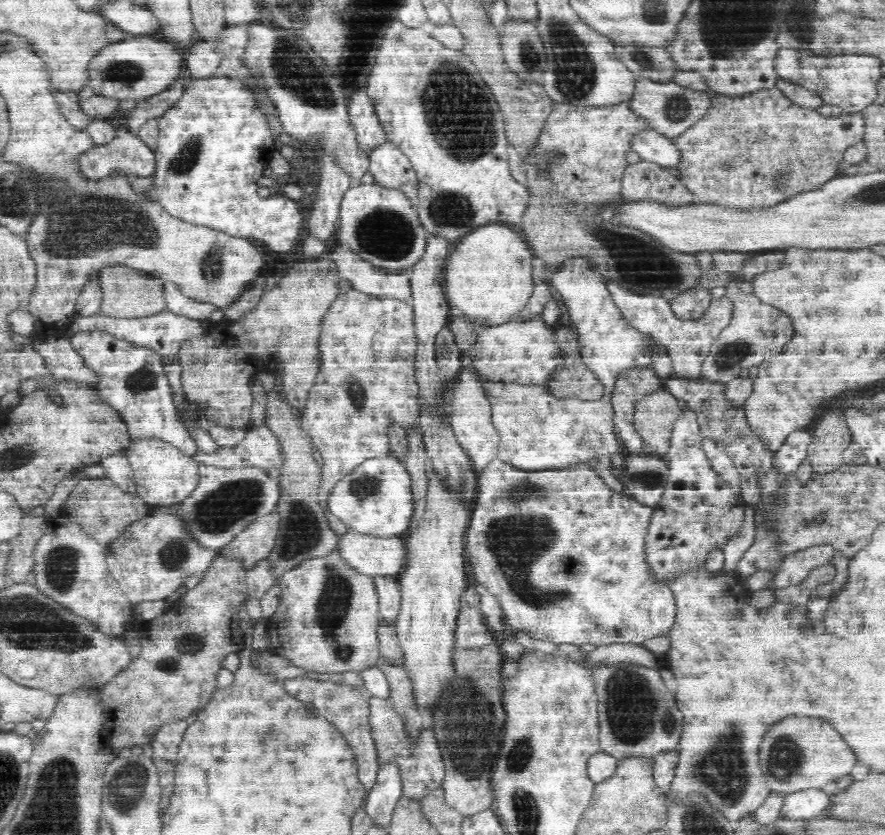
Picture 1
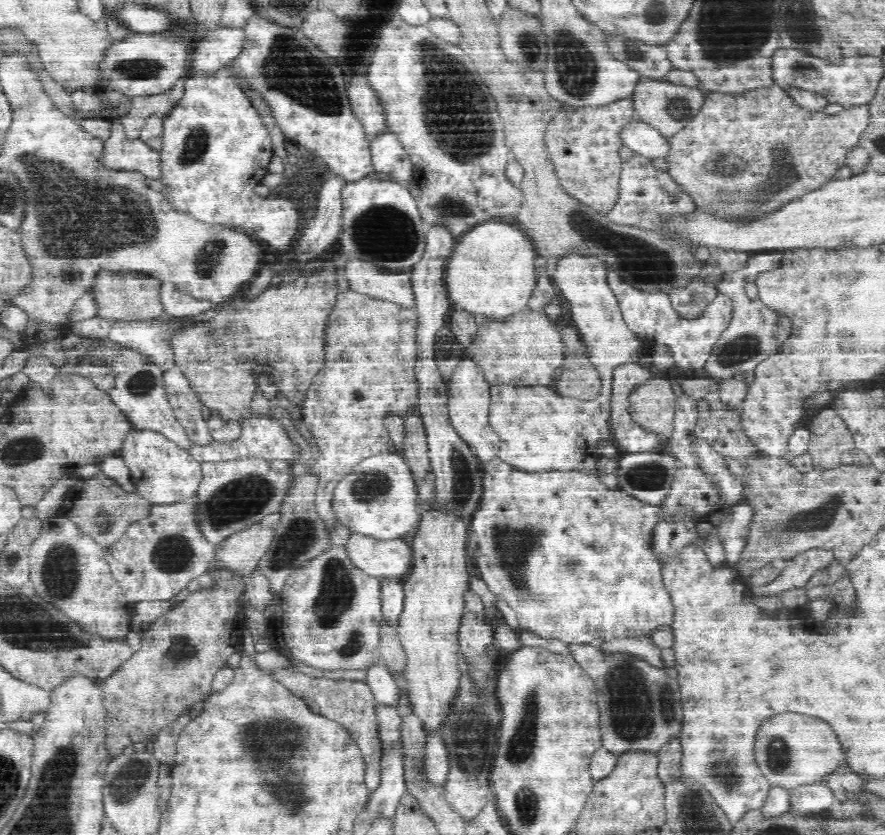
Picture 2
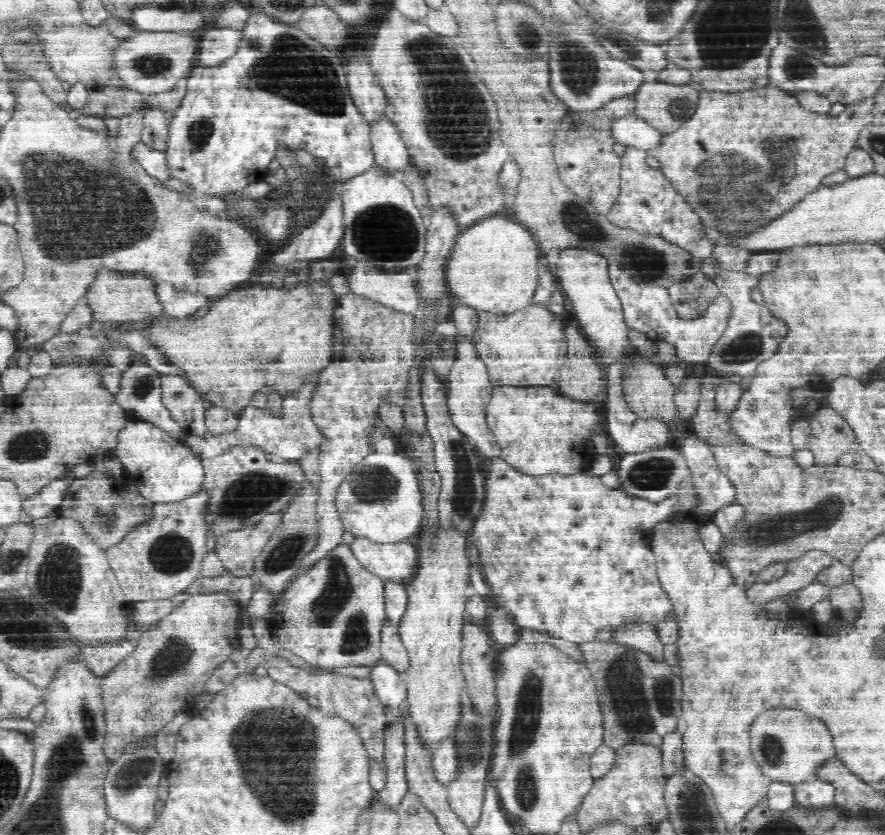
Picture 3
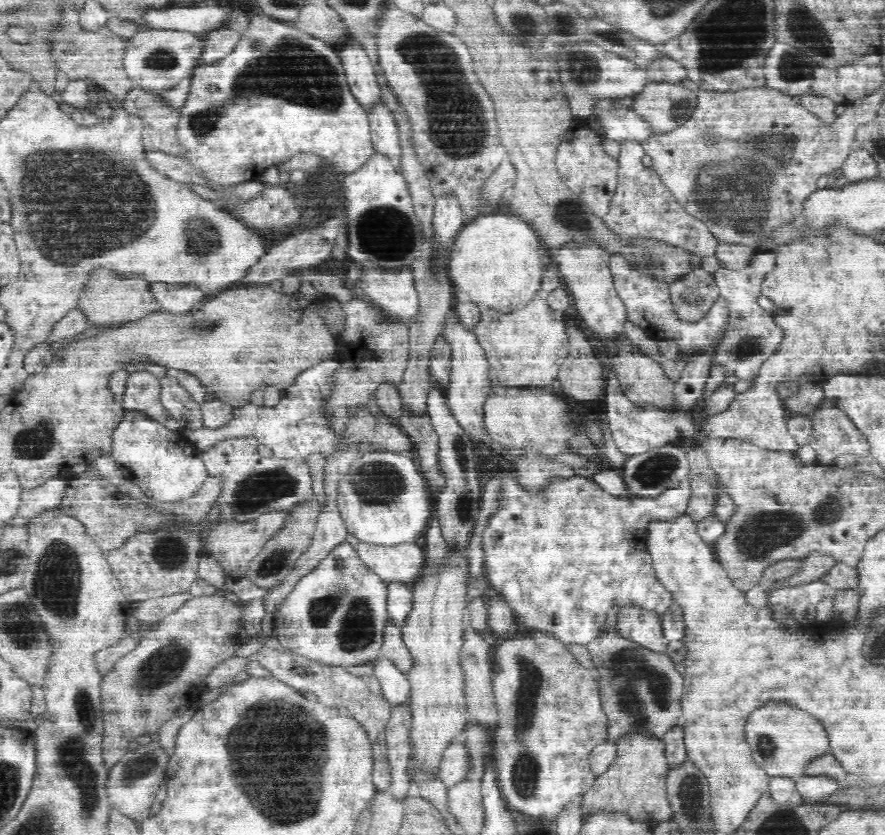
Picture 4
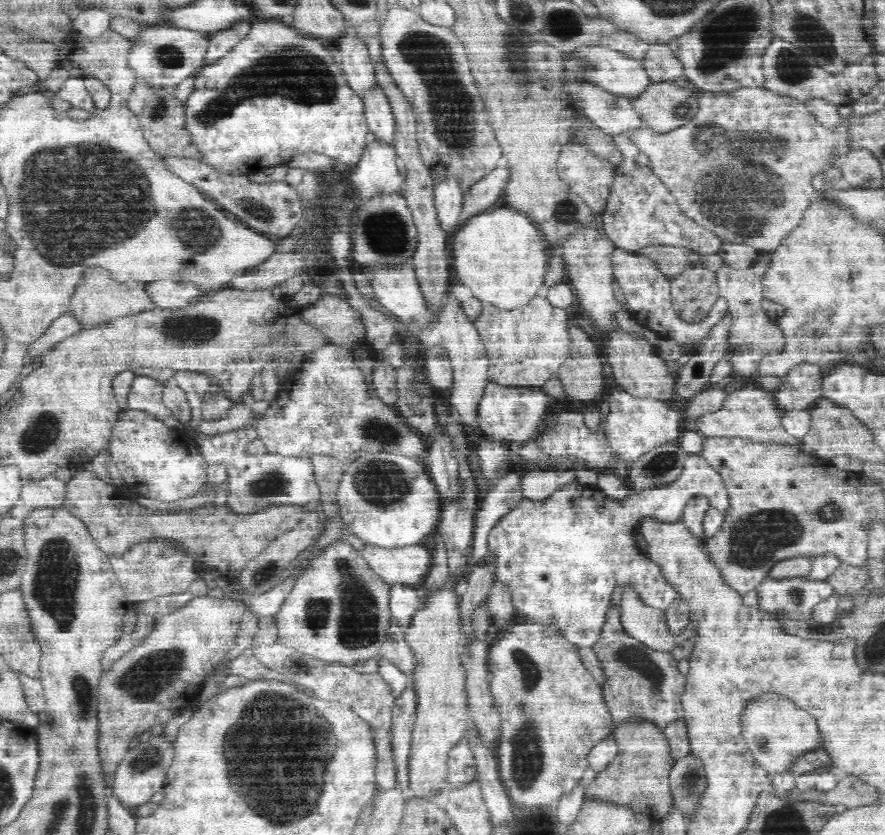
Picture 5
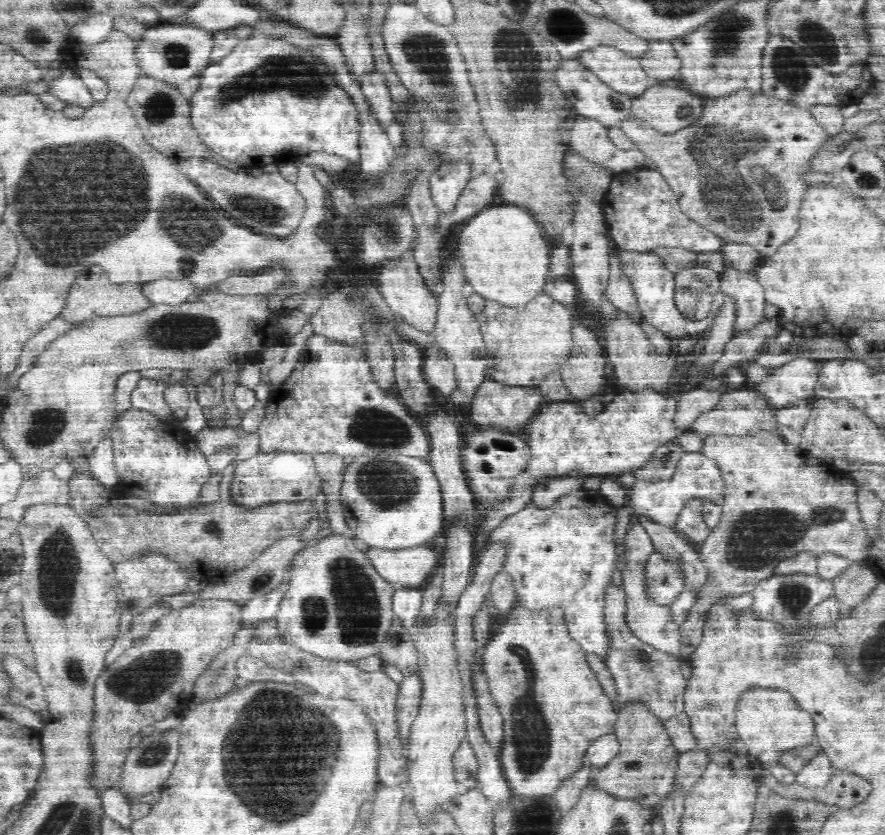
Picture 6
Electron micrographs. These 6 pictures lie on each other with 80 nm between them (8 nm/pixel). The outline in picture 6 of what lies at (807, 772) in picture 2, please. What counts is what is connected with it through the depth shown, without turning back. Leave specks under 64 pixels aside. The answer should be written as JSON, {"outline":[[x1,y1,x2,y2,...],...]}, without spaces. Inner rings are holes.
{"outline":[[750,686,746,692,740,694,733,707,734,728,737,735,749,748,749,755,756,758,763,766,779,762,778,756,784,750,790,750,800,744,813,744,814,724,806,710,798,706,790,692,780,688,762,688]]}

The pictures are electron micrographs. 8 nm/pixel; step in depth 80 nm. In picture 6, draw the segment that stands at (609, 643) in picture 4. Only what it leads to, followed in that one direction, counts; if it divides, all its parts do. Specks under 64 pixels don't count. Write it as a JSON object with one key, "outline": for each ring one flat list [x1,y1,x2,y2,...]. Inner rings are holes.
{"outline":[[610,579,605,588,605,626,611,637,611,650,605,658,605,663,612,671,619,692,619,697,614,702,616,710,624,705,624,702,628,702,628,698,644,698,651,710,664,721,682,712,687,685,687,680,680,671,683,659,640,640,627,623,628,596,624,586,614,586,614,581]]}

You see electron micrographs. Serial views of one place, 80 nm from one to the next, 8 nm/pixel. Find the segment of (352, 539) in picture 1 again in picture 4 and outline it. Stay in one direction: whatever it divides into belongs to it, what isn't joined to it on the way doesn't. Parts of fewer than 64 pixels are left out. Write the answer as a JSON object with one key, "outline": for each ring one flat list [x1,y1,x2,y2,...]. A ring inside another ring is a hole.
{"outline":[[359,542,355,549,362,562,389,584,412,585,426,570,426,553,417,543,385,547]]}

